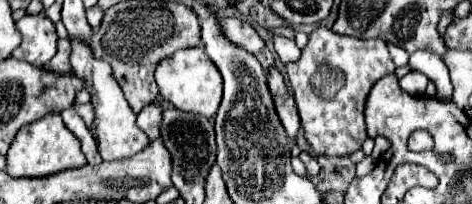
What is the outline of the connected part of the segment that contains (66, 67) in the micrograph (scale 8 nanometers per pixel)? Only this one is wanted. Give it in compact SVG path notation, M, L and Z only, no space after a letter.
M69 38L67 40L59 40L59 50L51 58L47 70L55 72L55 74L71 74L73 72L71 62L69 62Z

